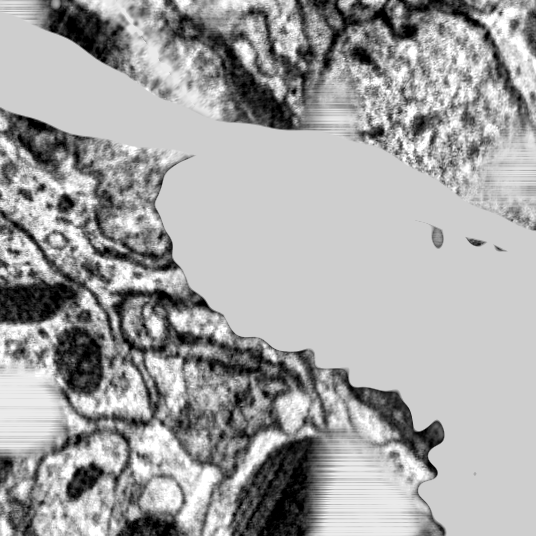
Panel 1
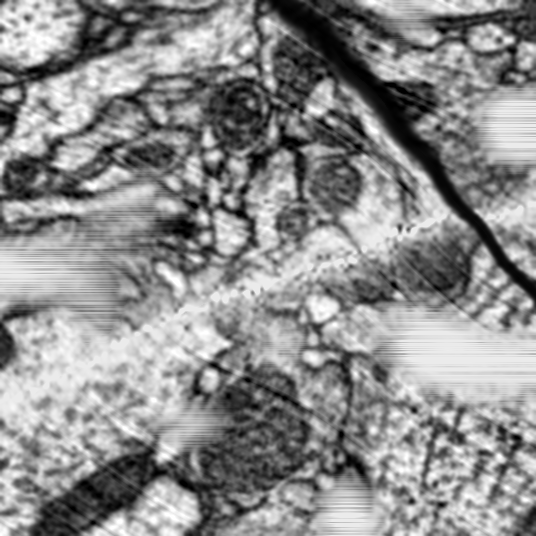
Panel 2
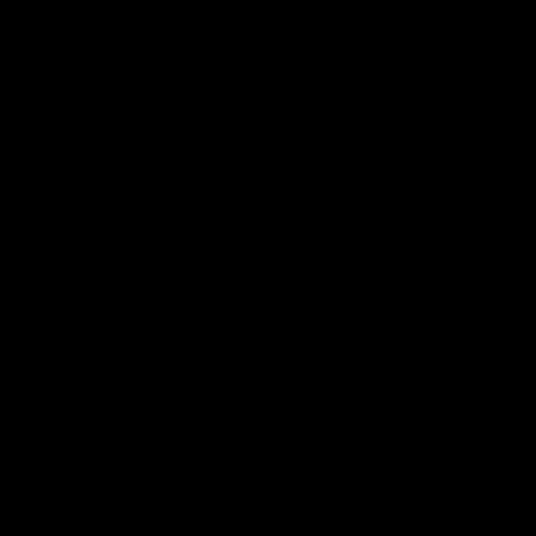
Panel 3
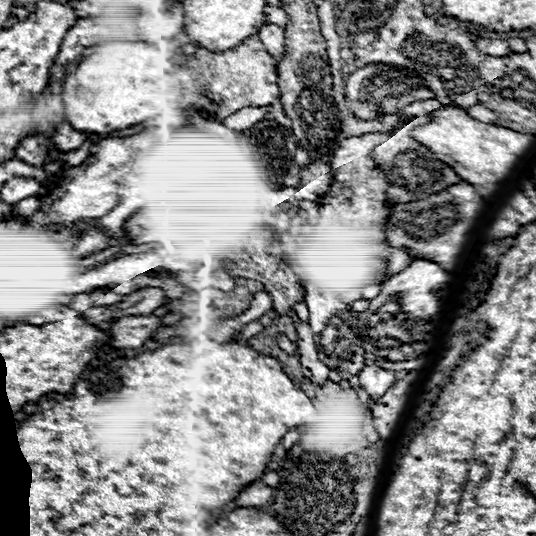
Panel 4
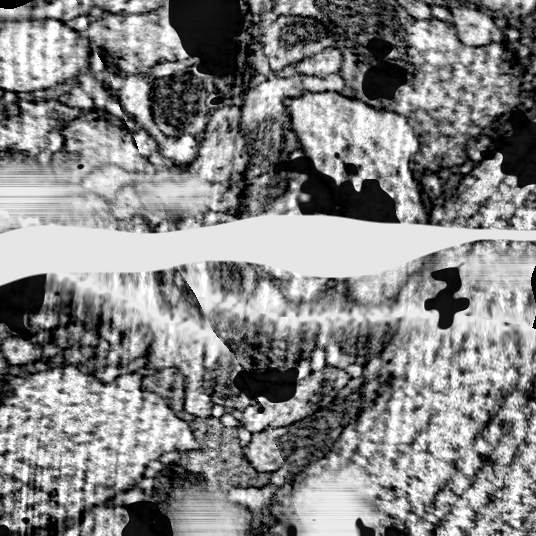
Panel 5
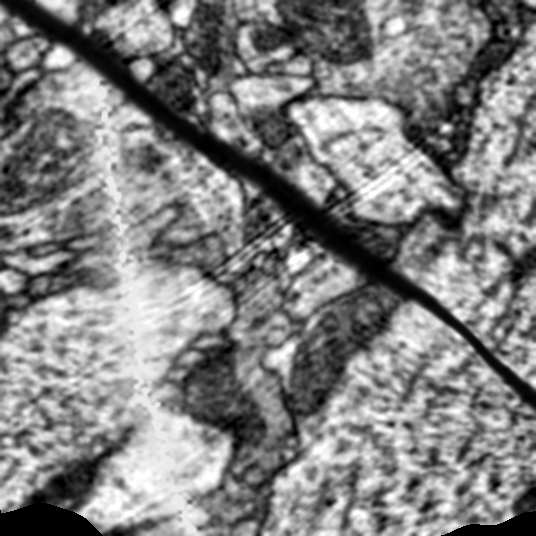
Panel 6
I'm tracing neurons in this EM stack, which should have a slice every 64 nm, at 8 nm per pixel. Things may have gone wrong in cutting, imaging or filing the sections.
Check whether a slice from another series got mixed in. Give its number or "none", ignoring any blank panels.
1

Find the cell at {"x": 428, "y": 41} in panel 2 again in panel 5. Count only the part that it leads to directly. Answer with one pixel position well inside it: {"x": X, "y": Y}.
{"x": 417, "y": 10}

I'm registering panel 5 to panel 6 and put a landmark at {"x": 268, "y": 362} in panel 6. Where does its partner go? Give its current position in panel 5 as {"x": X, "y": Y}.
{"x": 234, "y": 500}

